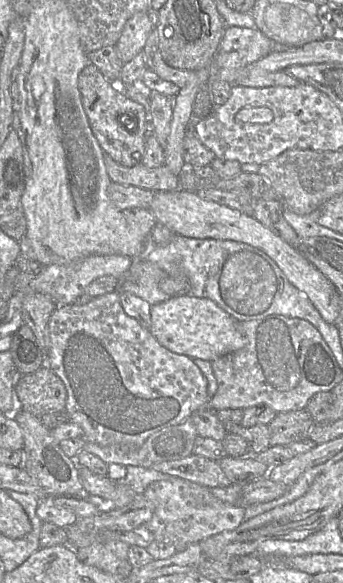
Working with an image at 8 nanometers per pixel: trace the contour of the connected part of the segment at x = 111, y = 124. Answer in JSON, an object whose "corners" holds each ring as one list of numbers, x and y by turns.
{"corners":[[90,62,79,74,78,87,91,130,104,153,125,167,140,164,146,152,149,126,143,105,125,94]]}

